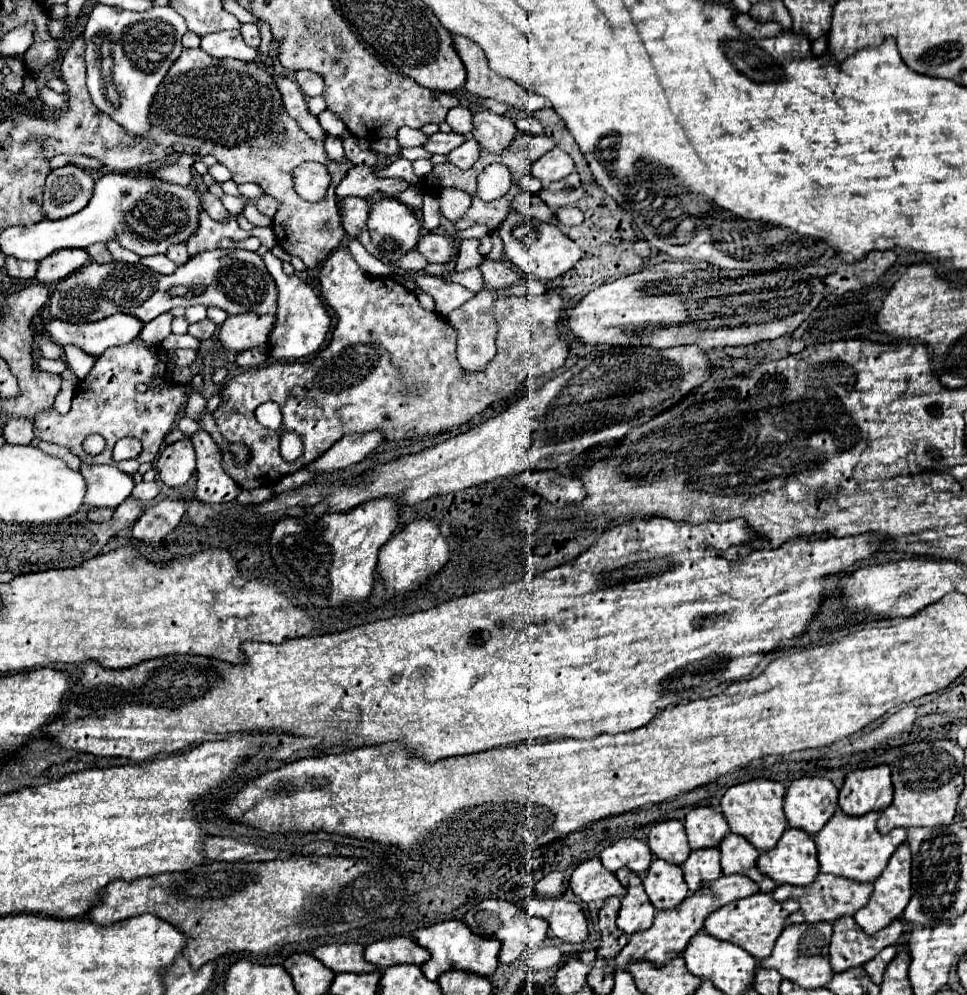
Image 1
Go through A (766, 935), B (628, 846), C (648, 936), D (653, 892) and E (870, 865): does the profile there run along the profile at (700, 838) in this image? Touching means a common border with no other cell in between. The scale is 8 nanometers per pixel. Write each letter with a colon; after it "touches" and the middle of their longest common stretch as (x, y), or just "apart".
A: apart
B: apart
C: apart
D: apart
E: apart

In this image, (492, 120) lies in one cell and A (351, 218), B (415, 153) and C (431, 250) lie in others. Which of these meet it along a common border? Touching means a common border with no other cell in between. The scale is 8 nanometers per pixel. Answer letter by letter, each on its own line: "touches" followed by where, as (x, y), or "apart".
A: apart
B: apart
C: apart

